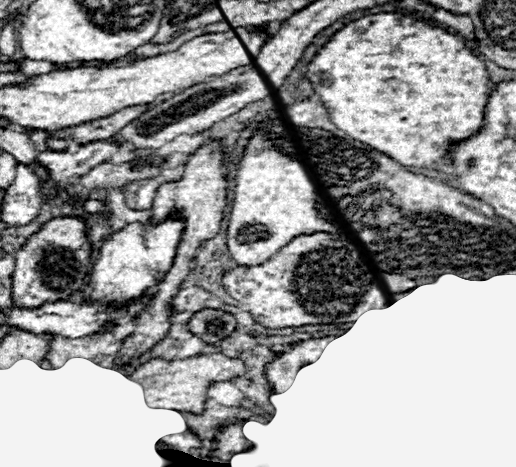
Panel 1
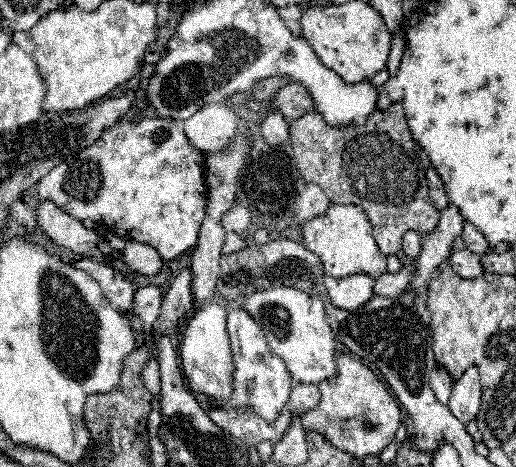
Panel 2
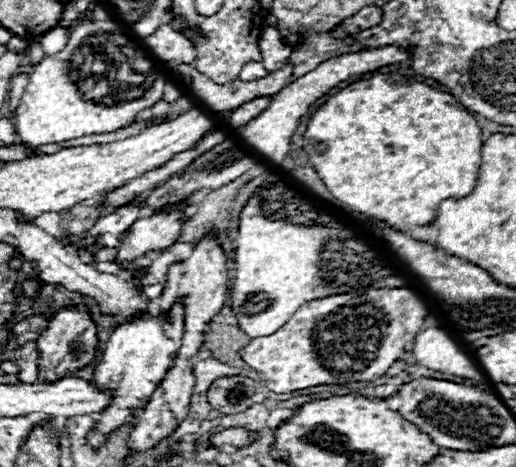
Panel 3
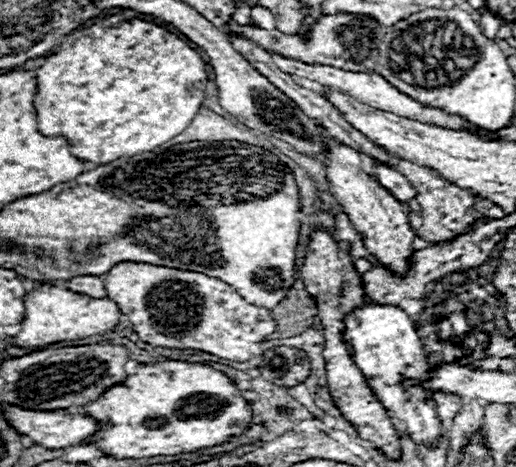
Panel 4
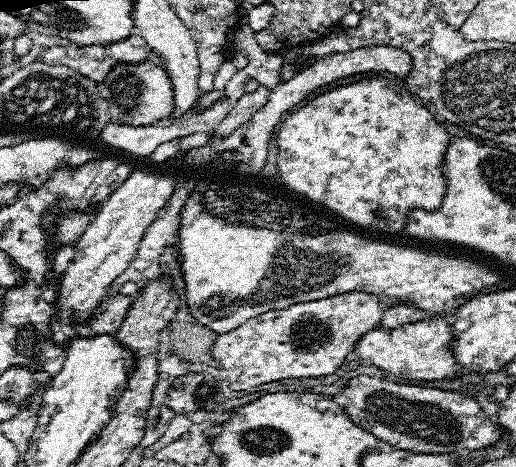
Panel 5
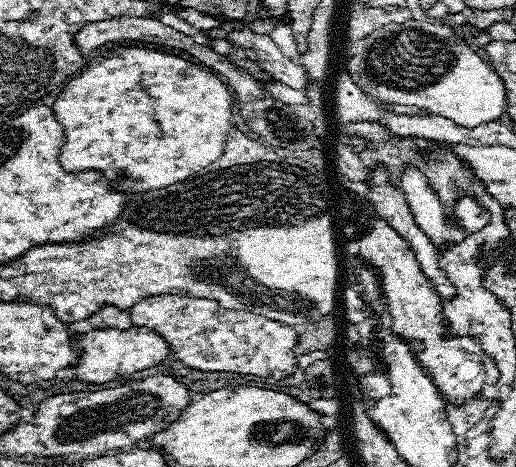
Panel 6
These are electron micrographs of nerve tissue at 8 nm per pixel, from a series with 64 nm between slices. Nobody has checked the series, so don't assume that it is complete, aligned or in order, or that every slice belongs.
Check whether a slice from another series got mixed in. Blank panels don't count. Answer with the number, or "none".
2

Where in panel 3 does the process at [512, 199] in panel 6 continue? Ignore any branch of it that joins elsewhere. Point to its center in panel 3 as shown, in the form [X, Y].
[34, 186]

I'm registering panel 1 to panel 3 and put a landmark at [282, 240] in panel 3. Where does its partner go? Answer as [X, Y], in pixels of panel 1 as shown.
[276, 176]

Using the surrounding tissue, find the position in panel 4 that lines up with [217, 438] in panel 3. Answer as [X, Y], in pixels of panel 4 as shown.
[298, 410]

